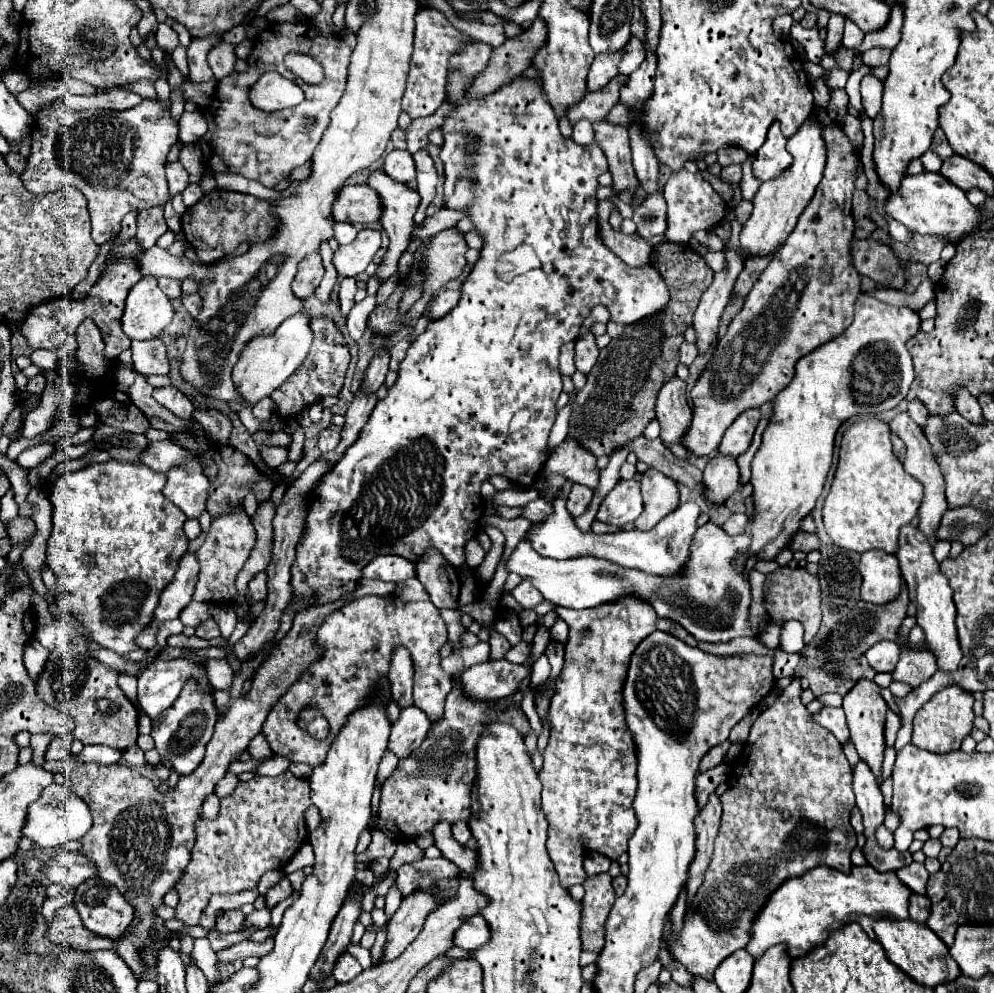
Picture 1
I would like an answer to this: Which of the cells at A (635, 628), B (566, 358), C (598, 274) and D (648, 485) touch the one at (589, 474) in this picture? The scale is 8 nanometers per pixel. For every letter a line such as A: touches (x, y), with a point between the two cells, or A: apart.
A: apart
B: apart
C: touches (546, 462)
D: apart

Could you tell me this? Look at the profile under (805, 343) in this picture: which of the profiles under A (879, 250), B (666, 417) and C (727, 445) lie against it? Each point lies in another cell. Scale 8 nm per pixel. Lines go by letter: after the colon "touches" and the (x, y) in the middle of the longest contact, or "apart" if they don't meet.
A: touches (850, 259)
B: touches (690, 424)
C: touches (732, 423)

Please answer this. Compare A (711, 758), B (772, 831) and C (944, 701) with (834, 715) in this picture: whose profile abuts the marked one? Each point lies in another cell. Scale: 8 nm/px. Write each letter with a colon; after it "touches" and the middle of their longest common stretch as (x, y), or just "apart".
A: apart
B: touches (825, 728)
C: apart

